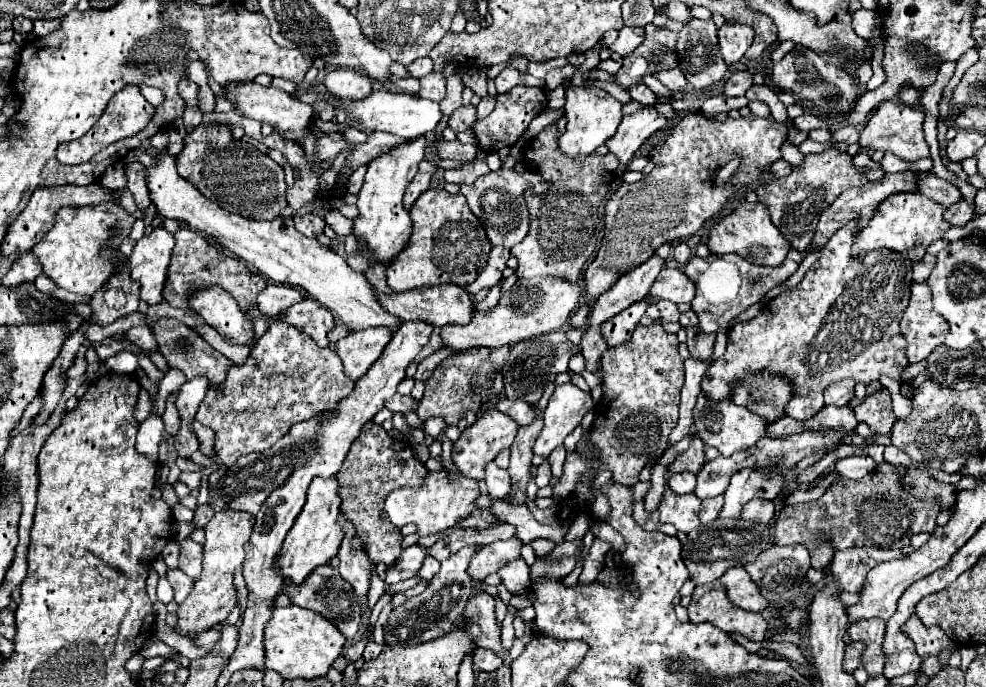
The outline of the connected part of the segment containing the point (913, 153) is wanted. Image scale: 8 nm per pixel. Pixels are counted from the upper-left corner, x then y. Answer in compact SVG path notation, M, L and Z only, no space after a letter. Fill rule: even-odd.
M884 101L874 115L870 117L870 121L864 125L858 145L860 147L870 147L874 151L884 151L884 153L894 153L896 157L904 159L904 161L918 161L922 157L928 157L928 145L924 141L924 113L916 107L908 107L900 101Z

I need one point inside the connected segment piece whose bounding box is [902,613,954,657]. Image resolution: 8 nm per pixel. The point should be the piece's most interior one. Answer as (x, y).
(929, 640)

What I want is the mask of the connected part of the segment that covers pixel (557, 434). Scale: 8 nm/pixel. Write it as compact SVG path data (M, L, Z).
M560 385L554 389L548 407L544 429L534 443L534 453L548 457L556 447L560 447L582 421L582 417L594 409L590 393L578 389L576 385Z

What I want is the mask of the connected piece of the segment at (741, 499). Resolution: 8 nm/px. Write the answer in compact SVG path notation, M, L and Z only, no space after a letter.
M752 469L738 471L724 493L726 501L718 517L722 519L738 519L742 513L742 507L754 499L776 499L782 489L782 475L780 473L760 473Z

